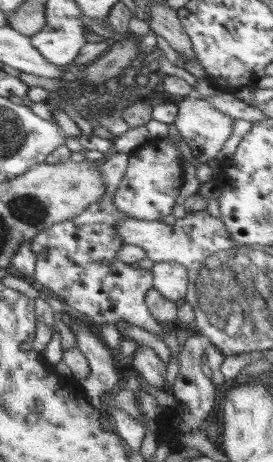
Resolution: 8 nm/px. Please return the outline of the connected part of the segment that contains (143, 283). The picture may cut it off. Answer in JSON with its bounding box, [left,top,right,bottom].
[31,152,169,336]

